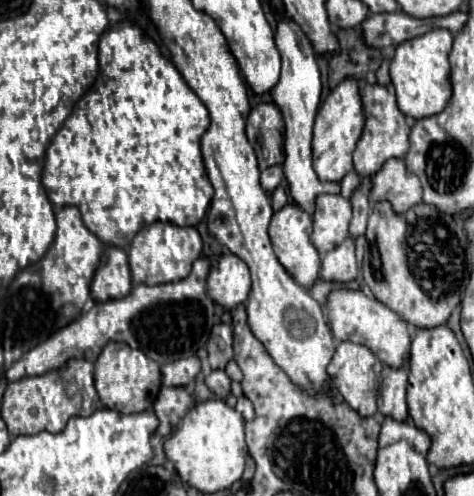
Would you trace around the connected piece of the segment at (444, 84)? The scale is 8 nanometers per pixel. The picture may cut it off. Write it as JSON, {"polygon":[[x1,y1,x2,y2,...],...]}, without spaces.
{"polygon":[[432,29,396,47,396,55,390,63,390,77,396,89,398,107,404,115,422,119,440,113,448,105,452,97,450,63,448,63,450,45,452,45,452,33,448,29]]}

